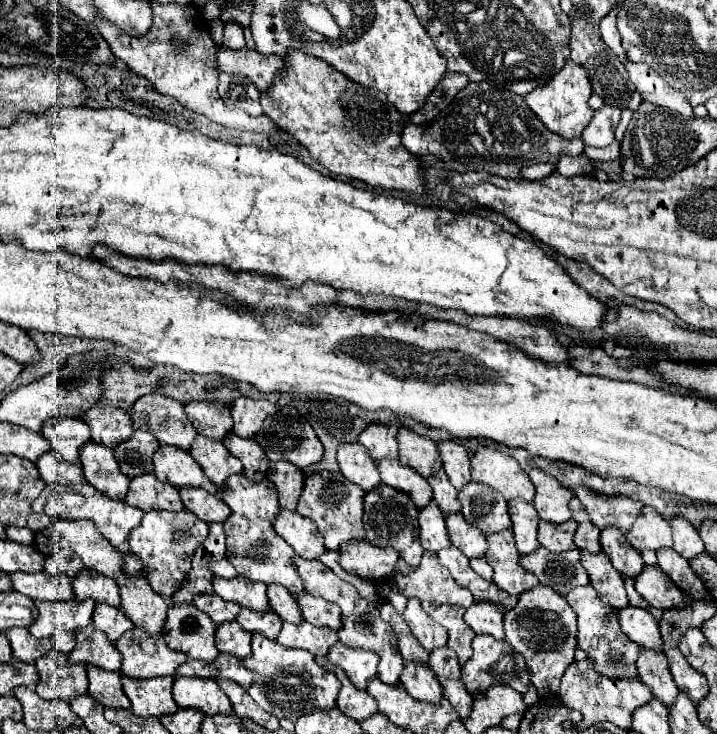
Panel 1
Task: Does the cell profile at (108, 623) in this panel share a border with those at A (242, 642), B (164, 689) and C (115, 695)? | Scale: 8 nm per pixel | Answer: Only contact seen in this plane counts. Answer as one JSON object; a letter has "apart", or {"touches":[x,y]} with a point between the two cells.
{"A":"apart","B":"apart","C":"apart"}

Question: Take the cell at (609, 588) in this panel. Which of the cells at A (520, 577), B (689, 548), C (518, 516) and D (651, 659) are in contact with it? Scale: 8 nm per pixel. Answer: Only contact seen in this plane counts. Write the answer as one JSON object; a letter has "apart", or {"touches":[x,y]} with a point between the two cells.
{"A":"apart","B":"apart","C":"apart","D":"apart"}

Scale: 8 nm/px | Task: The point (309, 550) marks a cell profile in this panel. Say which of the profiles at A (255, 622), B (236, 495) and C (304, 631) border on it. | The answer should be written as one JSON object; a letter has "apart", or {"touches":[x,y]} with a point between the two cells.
{"A":"apart","B":{"touches":[280,535]},"C":"apart"}

